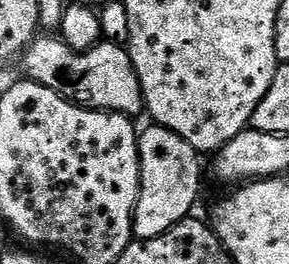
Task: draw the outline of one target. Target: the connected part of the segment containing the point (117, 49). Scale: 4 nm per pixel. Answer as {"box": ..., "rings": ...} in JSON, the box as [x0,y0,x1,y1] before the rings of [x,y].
{"box":[21,36,145,114],"rings":[[[39,36],[23,51],[21,63],[28,79],[41,83],[63,98],[90,110],[111,110],[115,114],[143,114],[145,103],[141,80],[133,68],[130,53],[120,43],[102,41],[88,50],[69,48],[59,36]]]}

